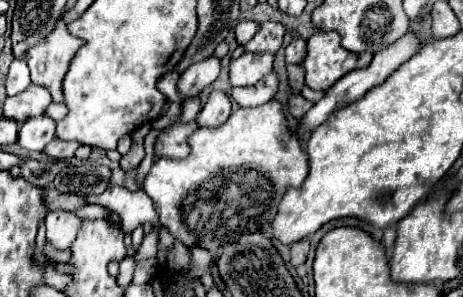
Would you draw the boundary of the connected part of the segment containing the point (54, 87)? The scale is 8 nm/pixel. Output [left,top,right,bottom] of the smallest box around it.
[26,20,80,102]

